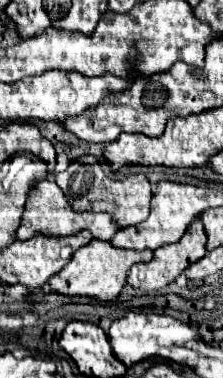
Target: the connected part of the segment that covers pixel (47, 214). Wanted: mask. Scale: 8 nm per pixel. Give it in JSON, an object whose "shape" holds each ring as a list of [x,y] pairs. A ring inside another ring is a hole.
{"shape":[[[44,179],[36,185],[36,189],[30,191],[24,213],[22,213],[22,223],[16,231],[16,239],[18,241],[26,241],[32,239],[34,235],[46,235],[46,237],[66,237],[78,231],[90,231],[94,235],[94,239],[100,241],[110,241],[110,237],[118,231],[118,227],[114,225],[112,217],[108,213],[74,213],[64,197],[64,193],[58,189],[58,185],[52,179]]]}

